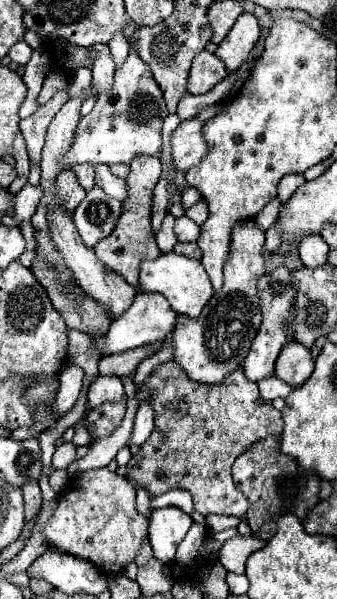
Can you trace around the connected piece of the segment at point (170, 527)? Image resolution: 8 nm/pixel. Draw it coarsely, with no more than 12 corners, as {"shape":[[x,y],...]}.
{"shape":[[180,508],[152,512],[148,538],[154,558],[170,564],[192,526]]}

